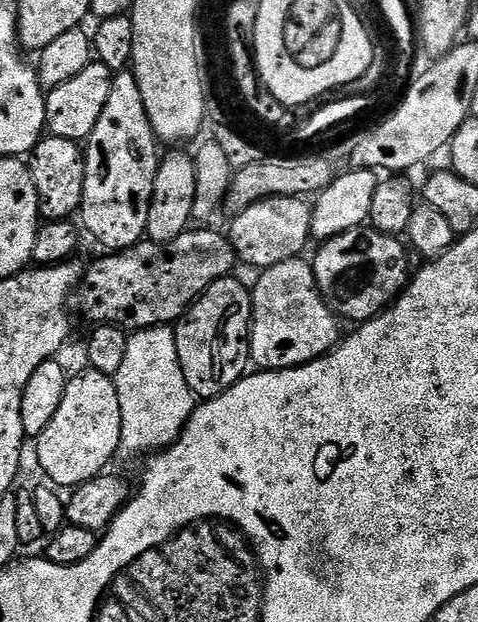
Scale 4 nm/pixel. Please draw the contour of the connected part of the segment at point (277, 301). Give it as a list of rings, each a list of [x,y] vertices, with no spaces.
[[[304,257],[283,260],[283,264],[264,267],[257,283],[252,283],[253,333],[249,335],[249,357],[261,370],[294,370],[316,358],[324,358],[343,337],[338,315],[327,305],[319,291],[312,265]]]

